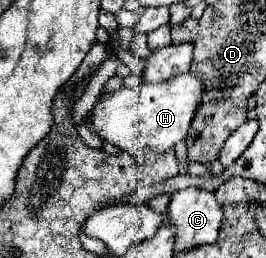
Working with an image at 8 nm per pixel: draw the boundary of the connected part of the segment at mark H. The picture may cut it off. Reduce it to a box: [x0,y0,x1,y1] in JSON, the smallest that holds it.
[87,71,203,155]

